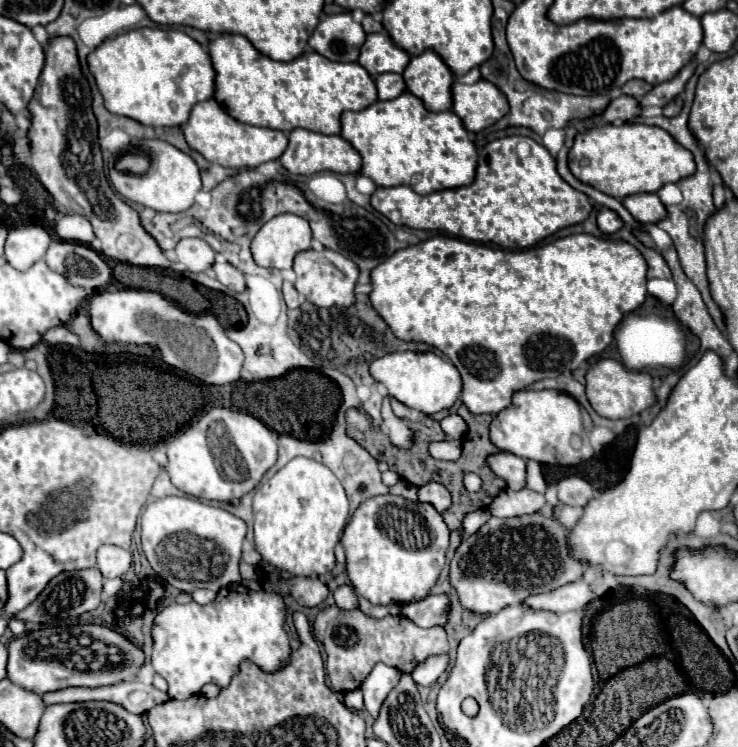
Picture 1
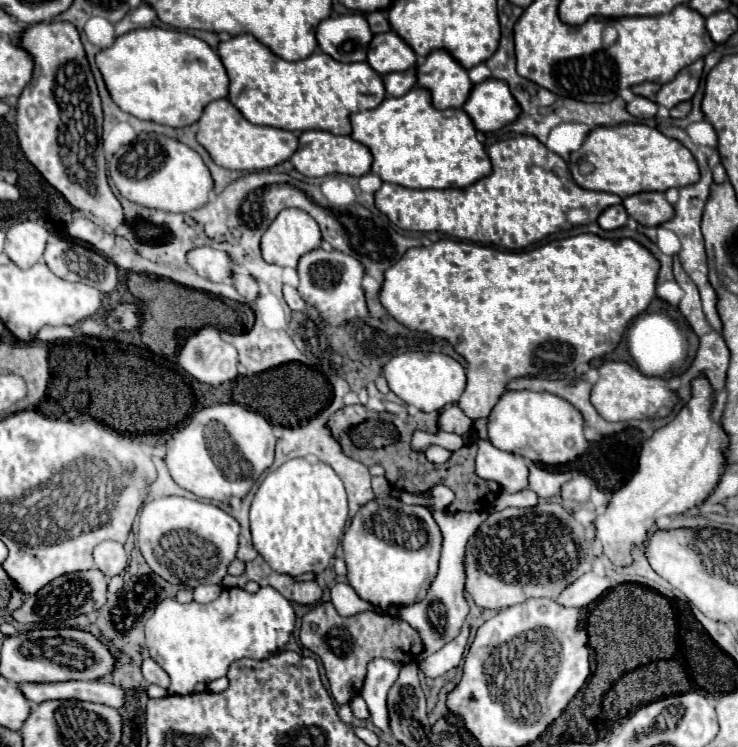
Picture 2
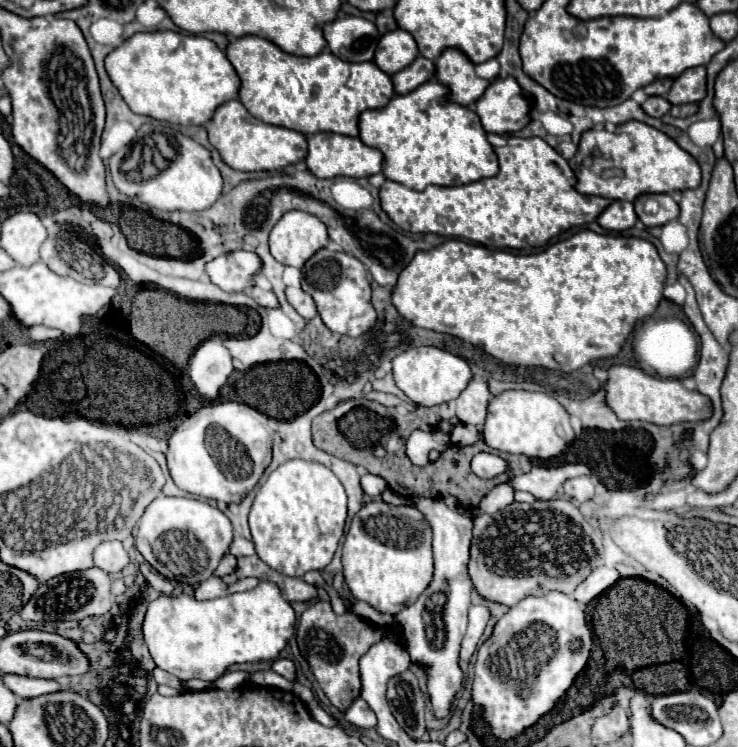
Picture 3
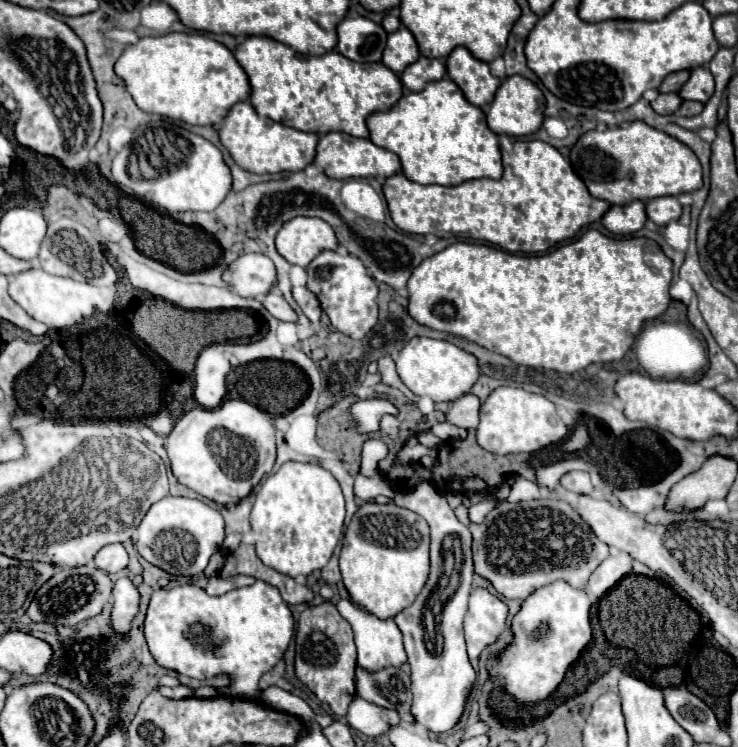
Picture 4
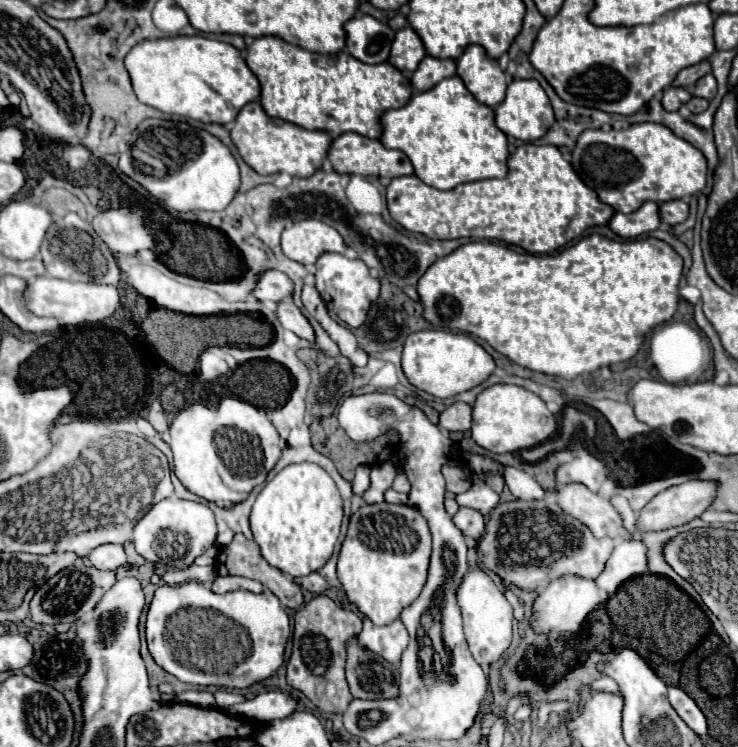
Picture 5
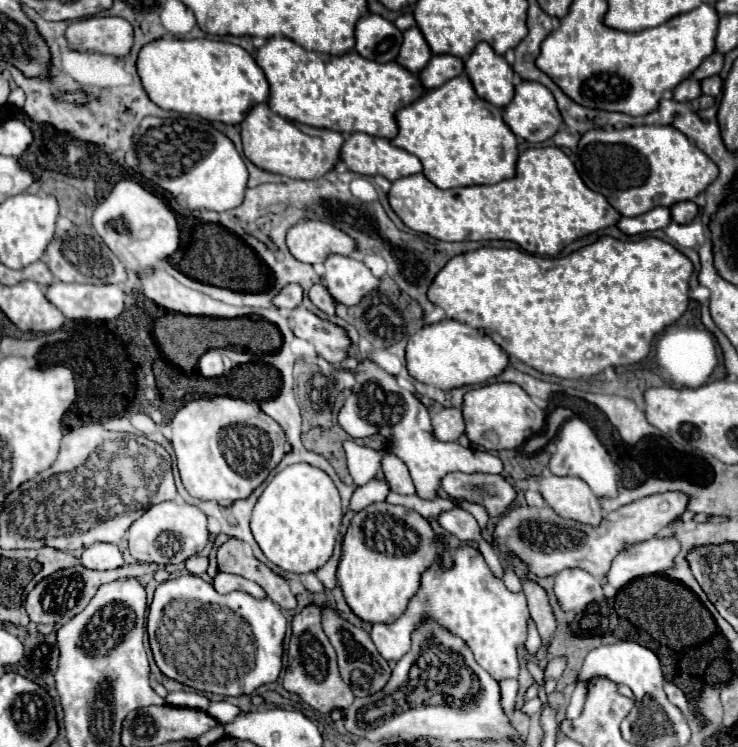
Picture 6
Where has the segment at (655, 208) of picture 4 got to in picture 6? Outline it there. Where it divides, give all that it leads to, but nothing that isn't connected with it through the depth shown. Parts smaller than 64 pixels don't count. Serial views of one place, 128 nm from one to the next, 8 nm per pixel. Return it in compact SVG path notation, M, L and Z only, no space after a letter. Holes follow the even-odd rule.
M678 202L678 204L674 204L670 208L670 212L672 212L672 220L676 224L688 224L688 222L692 222L696 218L698 204L696 202Z

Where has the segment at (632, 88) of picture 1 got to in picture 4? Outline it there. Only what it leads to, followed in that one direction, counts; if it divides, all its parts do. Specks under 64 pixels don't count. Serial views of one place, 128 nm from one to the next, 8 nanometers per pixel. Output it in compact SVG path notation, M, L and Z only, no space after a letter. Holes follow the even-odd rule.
M680 70L680 72L674 72L674 74L666 76L664 82L660 84L658 92L680 92L680 88L688 80L688 76L690 76L690 70Z

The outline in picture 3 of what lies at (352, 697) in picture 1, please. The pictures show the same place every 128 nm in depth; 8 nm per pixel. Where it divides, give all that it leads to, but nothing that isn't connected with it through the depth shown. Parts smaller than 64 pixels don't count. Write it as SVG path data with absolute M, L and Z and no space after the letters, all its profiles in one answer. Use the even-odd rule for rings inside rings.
M362 698L352 702L352 706L344 712L344 720L354 728L364 728L364 730L376 726L376 714Z

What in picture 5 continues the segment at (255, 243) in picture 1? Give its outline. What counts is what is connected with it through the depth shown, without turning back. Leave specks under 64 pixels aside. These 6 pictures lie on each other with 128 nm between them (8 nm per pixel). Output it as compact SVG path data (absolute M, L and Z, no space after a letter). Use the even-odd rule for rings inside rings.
M310 218L296 222L282 232L282 250L290 260L312 266L324 252L344 254L346 244L338 230Z

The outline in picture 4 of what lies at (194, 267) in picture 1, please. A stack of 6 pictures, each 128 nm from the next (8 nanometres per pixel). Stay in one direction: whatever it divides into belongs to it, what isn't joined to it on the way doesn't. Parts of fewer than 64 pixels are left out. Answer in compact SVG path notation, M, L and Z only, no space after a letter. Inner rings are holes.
M244 254L224 272L224 280L236 294L262 300L276 284L276 266L264 254Z

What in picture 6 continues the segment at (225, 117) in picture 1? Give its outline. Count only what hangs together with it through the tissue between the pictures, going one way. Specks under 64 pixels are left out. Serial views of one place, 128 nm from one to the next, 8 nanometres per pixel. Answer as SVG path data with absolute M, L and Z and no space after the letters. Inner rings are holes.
M256 104L240 124L240 130L246 158L250 158L258 168L274 174L298 180L314 180L334 170L334 166L340 162L340 148L344 144L344 136L340 132L310 126L310 134L304 134L294 122L272 112L268 104Z

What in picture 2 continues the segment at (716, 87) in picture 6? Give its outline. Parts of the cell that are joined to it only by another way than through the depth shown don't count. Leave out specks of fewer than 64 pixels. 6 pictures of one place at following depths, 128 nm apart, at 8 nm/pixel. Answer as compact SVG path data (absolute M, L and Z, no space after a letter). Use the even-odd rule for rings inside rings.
M700 58L694 64L690 64L688 68L680 70L672 82L662 86L662 90L656 94L654 100L666 108L672 108L684 100L692 100L692 96L696 94L696 90L700 86L702 68L704 68L704 60Z

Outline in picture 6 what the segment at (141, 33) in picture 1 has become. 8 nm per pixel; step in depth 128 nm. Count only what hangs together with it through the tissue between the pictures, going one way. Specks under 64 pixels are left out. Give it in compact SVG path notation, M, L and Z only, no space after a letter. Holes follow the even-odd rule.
M160 38L140 50L136 66L154 104L164 110L196 114L206 120L240 124L256 104L268 102L270 96L262 68L242 46L230 42L208 38Z

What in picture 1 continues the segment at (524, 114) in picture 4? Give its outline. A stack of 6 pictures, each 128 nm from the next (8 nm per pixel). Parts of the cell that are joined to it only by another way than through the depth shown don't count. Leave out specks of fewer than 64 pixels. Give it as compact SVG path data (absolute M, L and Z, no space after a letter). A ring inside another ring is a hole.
M478 80L472 86L456 82L452 94L452 110L462 118L466 130L470 132L480 132L510 112L504 92L488 80Z

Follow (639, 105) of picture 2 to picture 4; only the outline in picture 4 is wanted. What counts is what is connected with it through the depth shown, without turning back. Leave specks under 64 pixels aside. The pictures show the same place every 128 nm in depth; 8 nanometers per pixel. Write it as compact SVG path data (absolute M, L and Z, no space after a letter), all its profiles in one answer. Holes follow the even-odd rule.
M658 94L658 98L652 102L652 108L658 114L674 114L682 104L682 98L678 94Z

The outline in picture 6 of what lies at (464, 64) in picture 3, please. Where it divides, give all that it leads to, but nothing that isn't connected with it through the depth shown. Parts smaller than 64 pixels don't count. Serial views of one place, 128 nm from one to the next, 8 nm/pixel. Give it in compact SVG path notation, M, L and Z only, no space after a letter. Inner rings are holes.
M480 42L470 54L466 60L466 74L476 94L494 106L506 108L514 98L514 70L488 42Z

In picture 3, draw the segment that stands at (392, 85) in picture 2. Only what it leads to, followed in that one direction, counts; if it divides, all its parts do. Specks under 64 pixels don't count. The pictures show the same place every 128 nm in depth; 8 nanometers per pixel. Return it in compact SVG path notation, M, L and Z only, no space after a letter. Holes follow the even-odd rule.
M418 56L408 68L404 68L392 76L394 90L396 90L396 94L408 94L408 92L416 90L420 84L432 80L434 74L436 74L436 64L424 56Z

